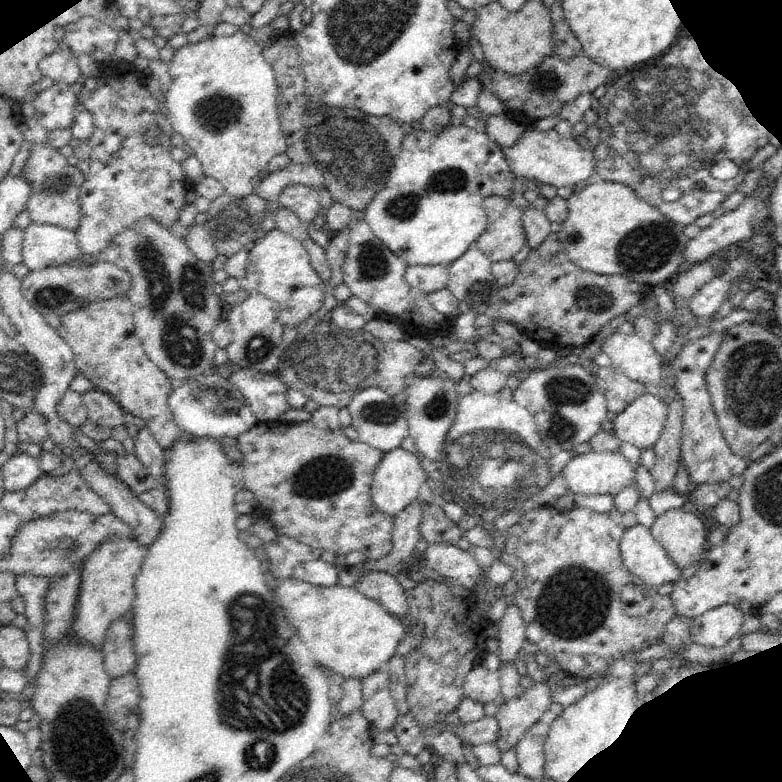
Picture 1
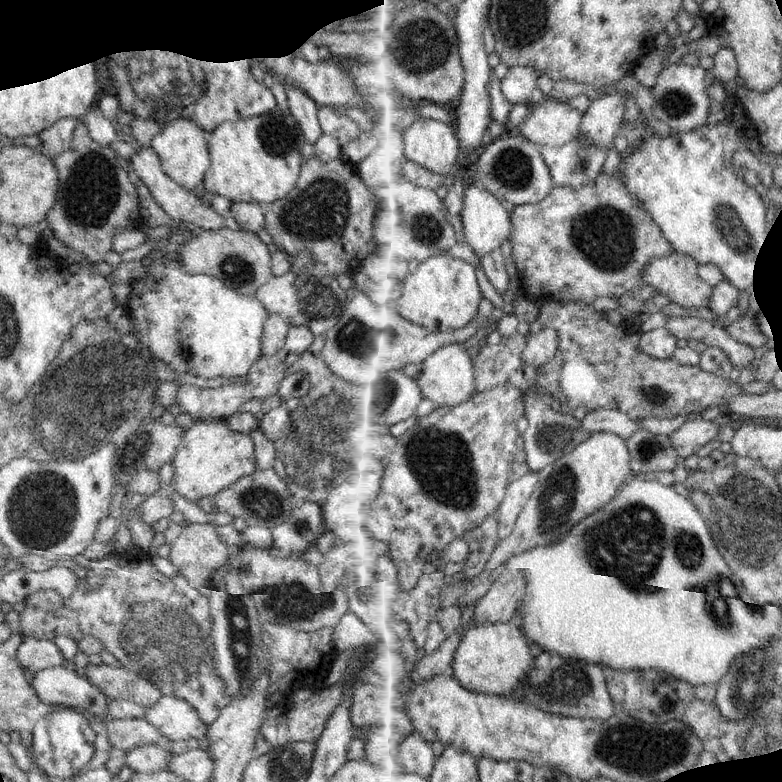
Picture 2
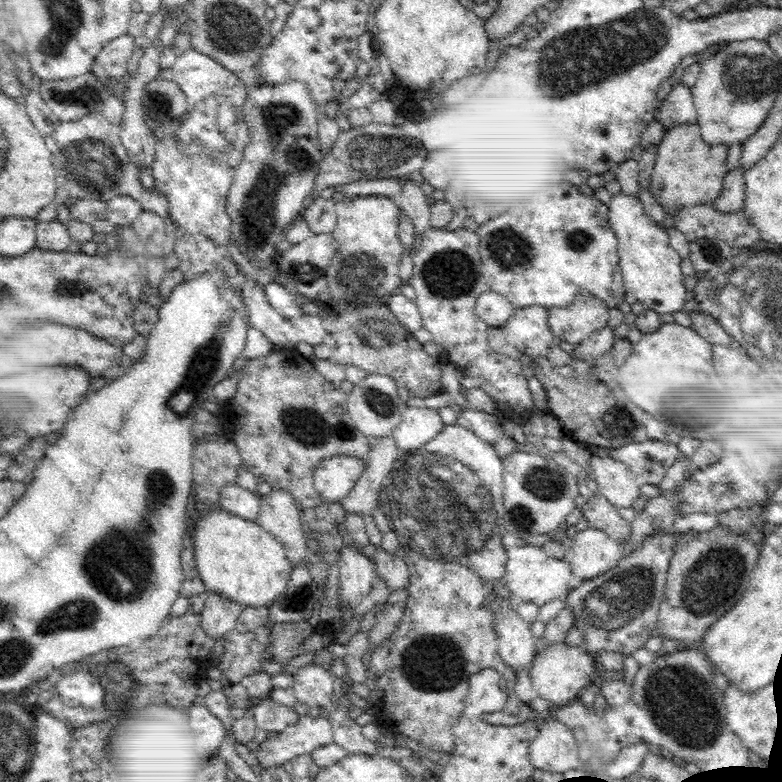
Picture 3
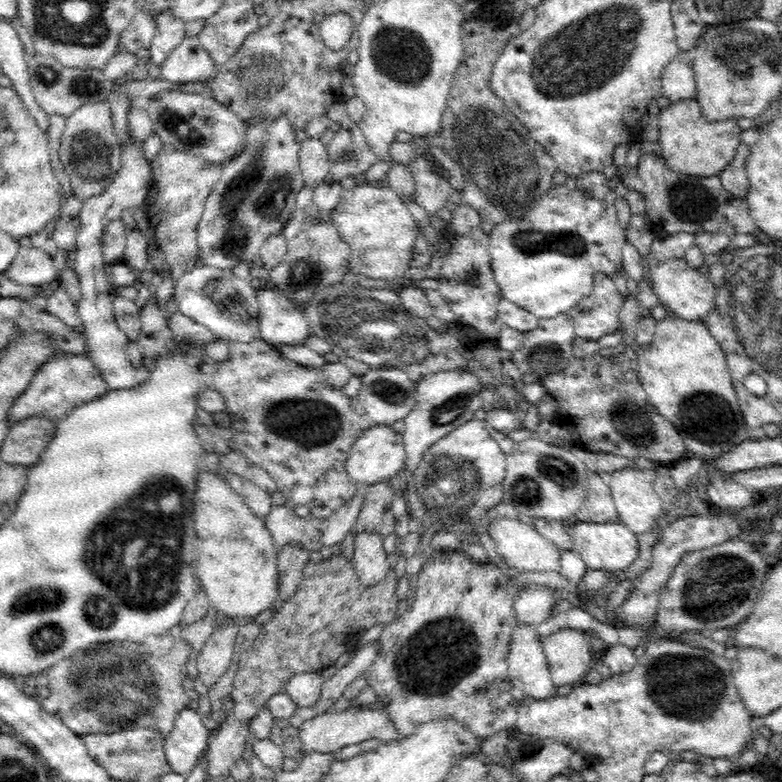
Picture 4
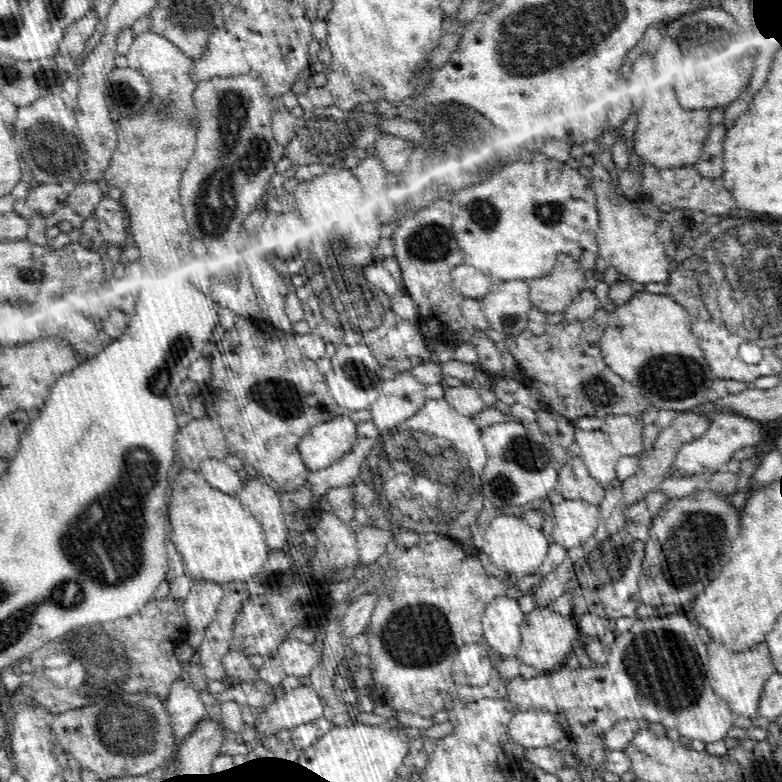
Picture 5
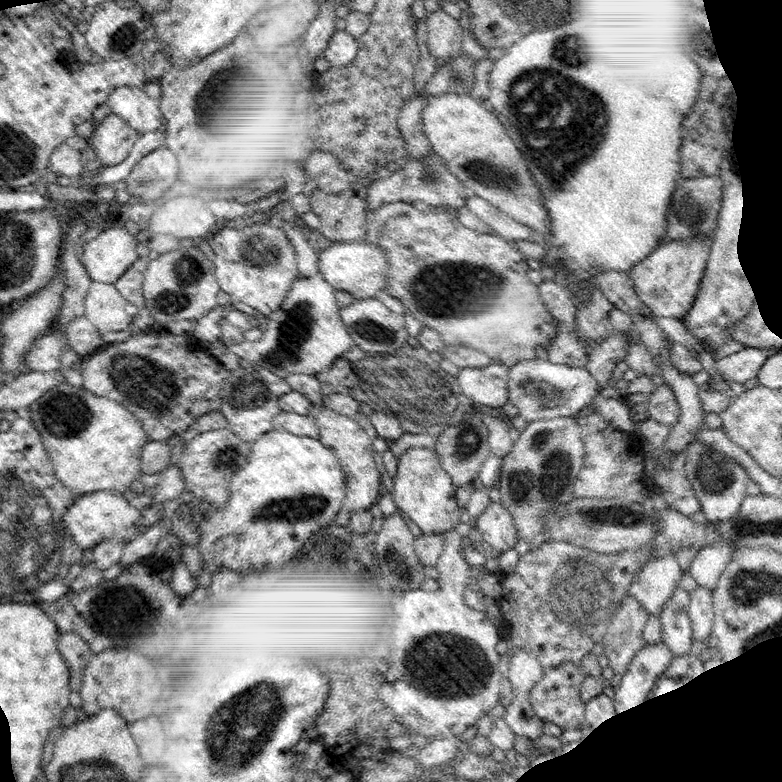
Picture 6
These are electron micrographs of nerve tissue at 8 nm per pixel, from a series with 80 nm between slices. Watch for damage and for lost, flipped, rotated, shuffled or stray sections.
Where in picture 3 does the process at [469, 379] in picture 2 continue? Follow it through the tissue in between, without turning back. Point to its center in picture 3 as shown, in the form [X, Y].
[334, 478]

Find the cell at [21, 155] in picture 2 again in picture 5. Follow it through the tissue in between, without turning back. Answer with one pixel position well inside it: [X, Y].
[669, 137]

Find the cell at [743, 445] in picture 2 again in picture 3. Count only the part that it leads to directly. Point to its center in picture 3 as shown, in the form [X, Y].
[208, 731]

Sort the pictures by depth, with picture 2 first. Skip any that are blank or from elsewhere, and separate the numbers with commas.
2, 6, 4, 1, 5, 3

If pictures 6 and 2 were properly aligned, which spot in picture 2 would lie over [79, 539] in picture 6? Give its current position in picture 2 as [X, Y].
[162, 145]

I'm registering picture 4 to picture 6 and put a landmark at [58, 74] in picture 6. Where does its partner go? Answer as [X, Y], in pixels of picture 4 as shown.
[600, 741]

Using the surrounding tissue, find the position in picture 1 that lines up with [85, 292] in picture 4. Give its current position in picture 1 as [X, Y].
[80, 468]

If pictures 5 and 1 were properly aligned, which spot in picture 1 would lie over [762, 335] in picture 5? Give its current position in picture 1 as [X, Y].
[700, 165]

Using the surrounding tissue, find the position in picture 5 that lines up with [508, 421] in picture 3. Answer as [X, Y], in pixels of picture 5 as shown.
[487, 394]

